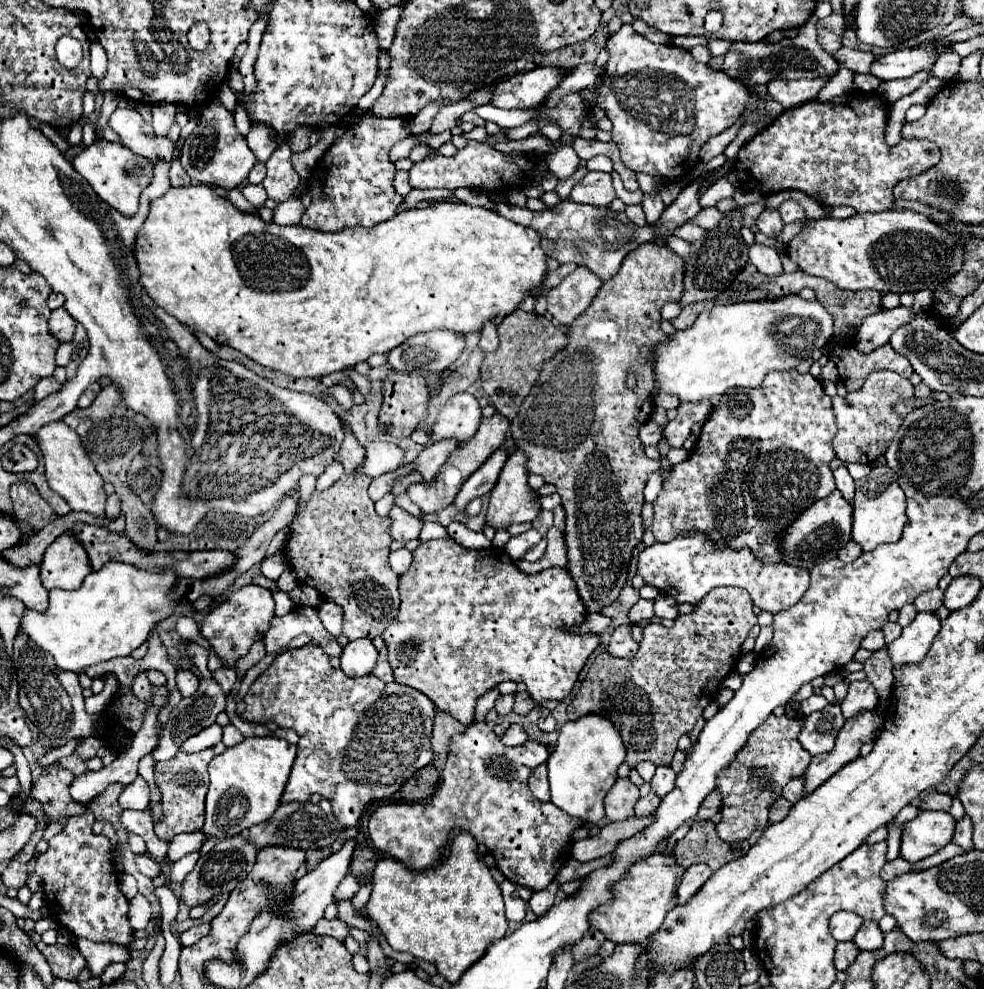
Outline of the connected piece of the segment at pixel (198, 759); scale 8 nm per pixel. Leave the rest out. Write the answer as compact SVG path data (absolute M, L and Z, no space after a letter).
M205 749L199 753L177 753L173 759L155 765L155 781L161 789L161 805L163 805L163 821L155 825L155 833L161 839L173 839L179 833L199 831L203 827L205 813L205 795L209 787L207 765L215 757L213 749Z

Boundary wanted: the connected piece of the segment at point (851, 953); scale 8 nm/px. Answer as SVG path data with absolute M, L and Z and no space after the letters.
M853 941L837 943L837 947L835 947L835 969L847 971L847 967L855 961L857 955L859 955L859 949L853 945Z

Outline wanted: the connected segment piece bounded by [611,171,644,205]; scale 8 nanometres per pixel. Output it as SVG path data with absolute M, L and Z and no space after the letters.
M613 171L611 172L611 177L613 179L613 187L616 192L616 196L622 200L626 205L636 205L641 204L641 201L643 199L644 193L641 191L641 189L638 189L635 192L628 192L623 187L623 183L620 179L620 175Z

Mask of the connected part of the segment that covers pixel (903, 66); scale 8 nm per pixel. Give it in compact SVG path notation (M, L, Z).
M925 43L913 49L903 49L903 51L893 51L883 57L877 57L871 63L871 75L875 75L881 81L891 81L891 79L903 79L911 77L919 69L931 69L933 63L937 61L939 53L933 49L933 43Z

